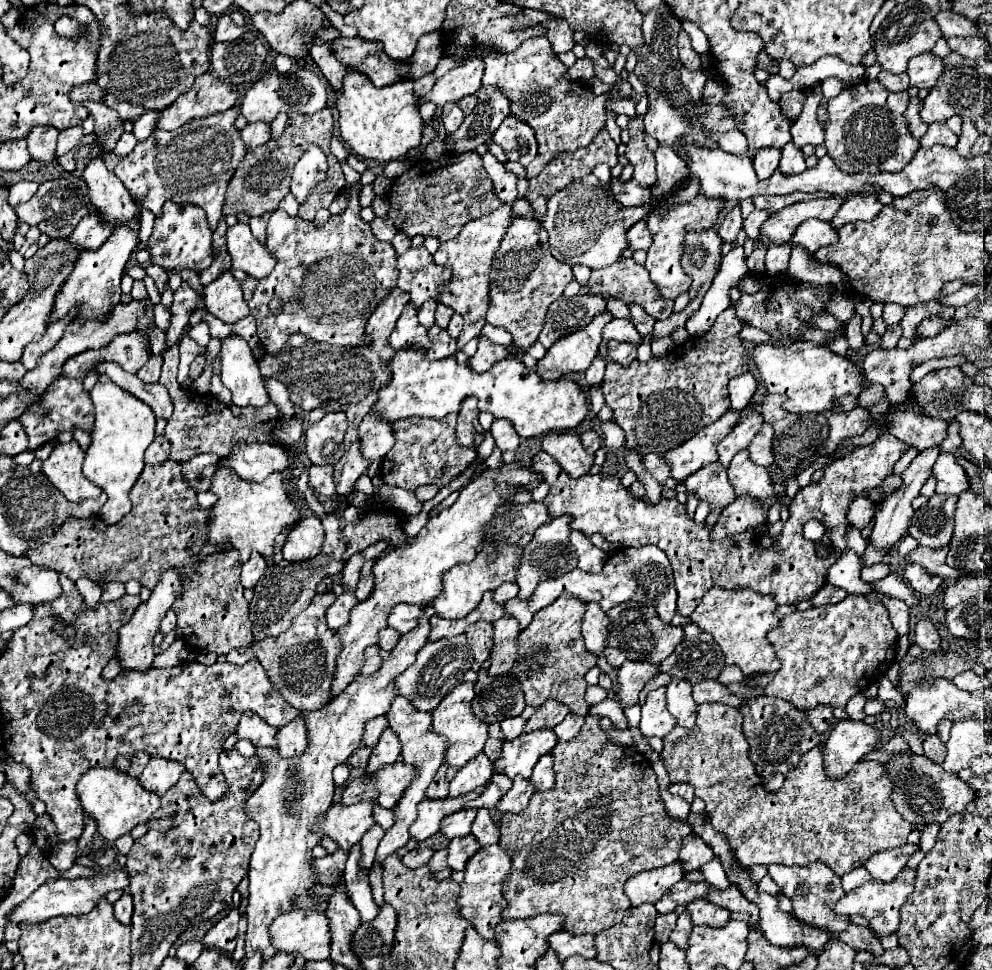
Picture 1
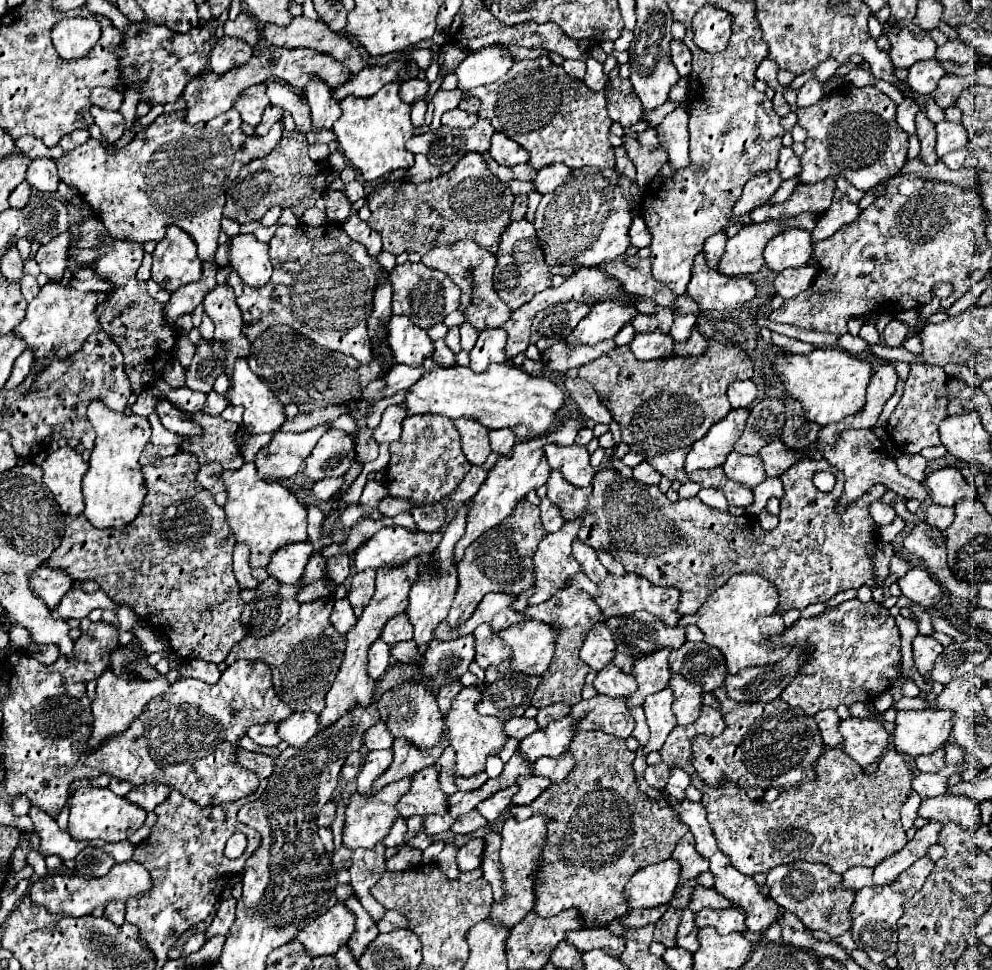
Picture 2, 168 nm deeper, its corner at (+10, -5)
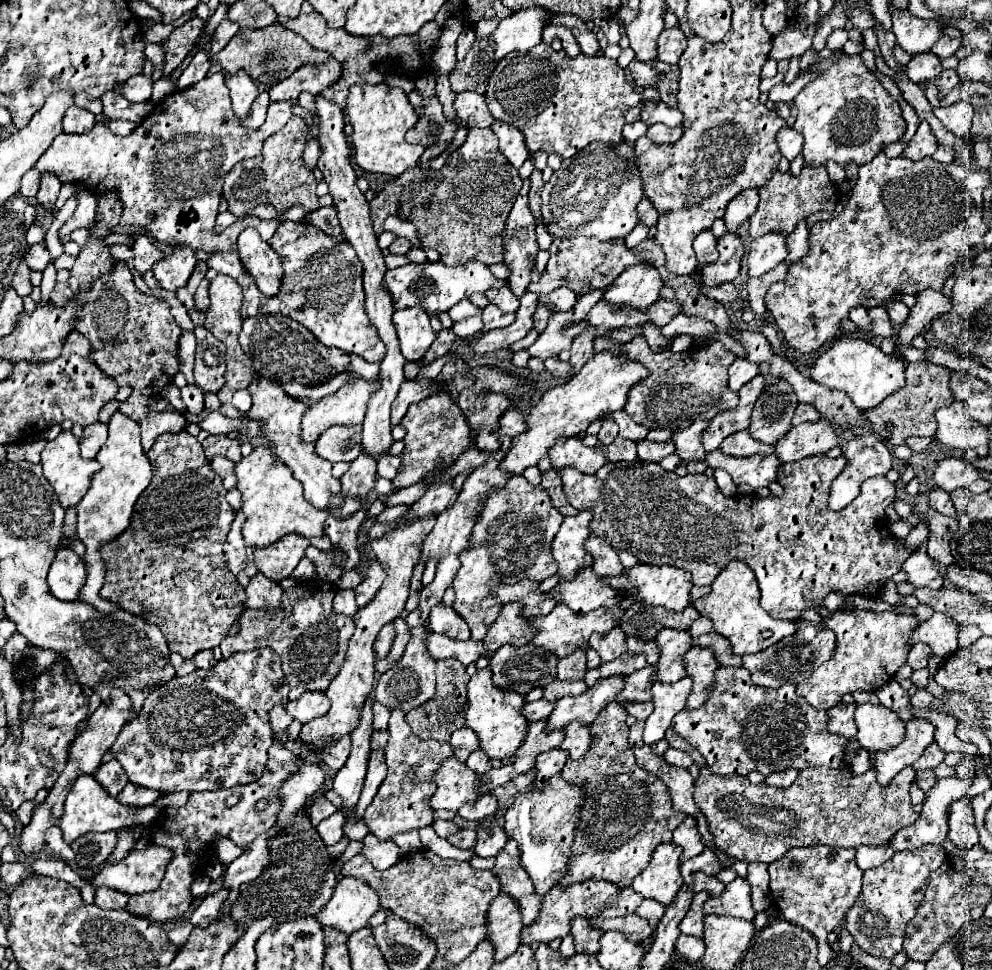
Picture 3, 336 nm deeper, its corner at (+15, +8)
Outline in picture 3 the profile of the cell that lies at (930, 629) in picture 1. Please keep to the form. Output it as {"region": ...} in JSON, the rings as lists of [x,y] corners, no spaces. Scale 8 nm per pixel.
{"region":[[[919,642],[919,644],[915,644],[915,646],[911,648],[911,652],[909,652],[909,656],[907,656],[907,664],[909,664],[913,670],[927,668],[927,660],[931,658],[931,654],[933,654],[933,650],[931,650],[927,644]]]}

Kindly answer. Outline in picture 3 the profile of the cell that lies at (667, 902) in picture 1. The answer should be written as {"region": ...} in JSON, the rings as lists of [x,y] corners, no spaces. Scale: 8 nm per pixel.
{"region":[[[589,880],[581,884],[573,884],[565,890],[553,886],[541,900],[539,916],[533,924],[523,926],[521,930],[521,944],[533,944],[533,942],[545,942],[549,944],[555,938],[565,938],[569,934],[569,922],[577,916],[587,918],[617,918],[625,914],[633,914],[639,904],[643,902],[643,896],[639,892],[633,892],[633,888],[617,888],[613,884],[605,884],[603,880]]]}

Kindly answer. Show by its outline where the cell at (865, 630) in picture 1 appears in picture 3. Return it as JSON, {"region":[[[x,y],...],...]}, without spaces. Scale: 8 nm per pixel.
{"region":[[[837,610],[823,618],[823,624],[835,632],[835,652],[829,662],[797,684],[797,694],[817,710],[827,710],[829,704],[839,704],[847,692],[875,692],[885,684],[885,678],[891,680],[897,668],[907,660],[907,640],[919,620],[915,616],[895,612]]]}

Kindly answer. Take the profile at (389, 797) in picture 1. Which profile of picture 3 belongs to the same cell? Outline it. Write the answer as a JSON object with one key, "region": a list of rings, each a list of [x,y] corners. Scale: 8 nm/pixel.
{"region":[[[453,756],[443,760],[433,772],[433,784],[437,790],[431,796],[429,806],[433,810],[459,810],[463,804],[477,800],[477,794],[473,794],[473,784],[477,784],[477,780],[479,776],[469,772],[463,762],[453,760]]]}

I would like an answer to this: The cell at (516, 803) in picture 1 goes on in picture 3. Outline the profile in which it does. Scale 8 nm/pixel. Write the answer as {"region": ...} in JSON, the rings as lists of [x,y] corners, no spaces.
{"region":[[[559,748],[539,754],[537,760],[535,760],[535,782],[533,782],[533,788],[541,790],[543,782],[549,780],[551,776],[555,776],[563,768],[565,762],[567,762],[567,756]]]}

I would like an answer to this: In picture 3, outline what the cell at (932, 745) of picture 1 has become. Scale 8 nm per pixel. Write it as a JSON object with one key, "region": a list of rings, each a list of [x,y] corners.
{"region":[[[931,742],[923,754],[913,762],[913,768],[919,772],[919,770],[927,770],[927,768],[935,768],[937,764],[941,764],[945,758],[945,752],[939,750],[939,746],[935,742]]]}

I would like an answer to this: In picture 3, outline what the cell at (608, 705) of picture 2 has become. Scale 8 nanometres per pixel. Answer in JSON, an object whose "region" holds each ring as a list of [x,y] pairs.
{"region":[[[645,666],[639,672],[633,672],[625,678],[625,688],[617,694],[615,702],[625,706],[629,702],[649,702],[651,700],[651,684],[649,684],[649,672],[653,672],[653,666]]]}

